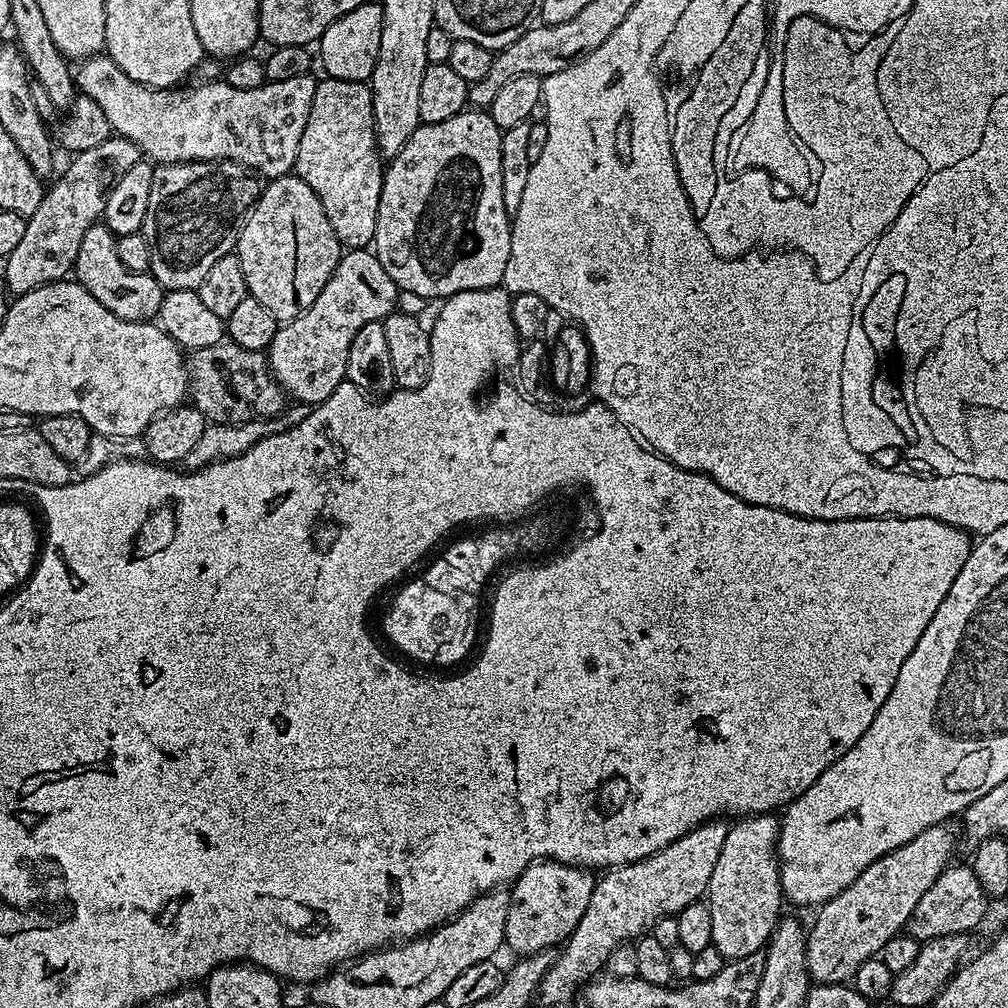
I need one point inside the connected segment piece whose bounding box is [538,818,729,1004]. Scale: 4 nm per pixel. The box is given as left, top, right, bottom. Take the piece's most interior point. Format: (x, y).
(627, 901)

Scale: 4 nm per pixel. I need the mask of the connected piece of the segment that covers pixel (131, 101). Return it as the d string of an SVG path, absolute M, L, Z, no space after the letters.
M107 54L89 56L88 59L83 61L77 68L74 72L74 79L79 95L94 98L94 102L98 102L100 109L105 112L113 133L122 138L126 138L130 142L134 142L134 146L138 146L141 153L143 153L149 161L155 162L157 165L162 165L181 164L182 162L194 162L195 160L232 160L235 164L240 164L244 168L264 178L286 176L295 169L296 159L298 158L298 142L302 142L302 130L306 130L306 118L310 118L310 106L314 102L314 90L318 83L317 77L309 74L307 76L299 76L298 78L286 78L286 82L268 80L262 86L258 86L258 90L234 90L234 86L230 86L227 79L224 78L197 83L195 85L197 88L184 88L188 86L177 86L175 88L147 88L144 84L134 82L134 78L126 78L126 74L122 74L122 70Z

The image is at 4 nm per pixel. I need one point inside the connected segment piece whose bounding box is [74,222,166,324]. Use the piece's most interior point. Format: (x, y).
(136, 297)

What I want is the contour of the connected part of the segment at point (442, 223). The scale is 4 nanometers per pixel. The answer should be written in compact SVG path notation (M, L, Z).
M465 110L454 118L446 118L446 122L421 124L410 134L406 146L397 156L391 157L390 163L384 169L382 194L378 202L378 222L376 223L376 239L374 254L378 262L390 274L401 293L413 292L416 296L440 296L447 298L462 290L482 290L497 287L506 274L506 262L510 258L510 242L514 238L514 224L510 213L506 210L506 202L502 202L502 129L492 121L492 117L484 110Z

